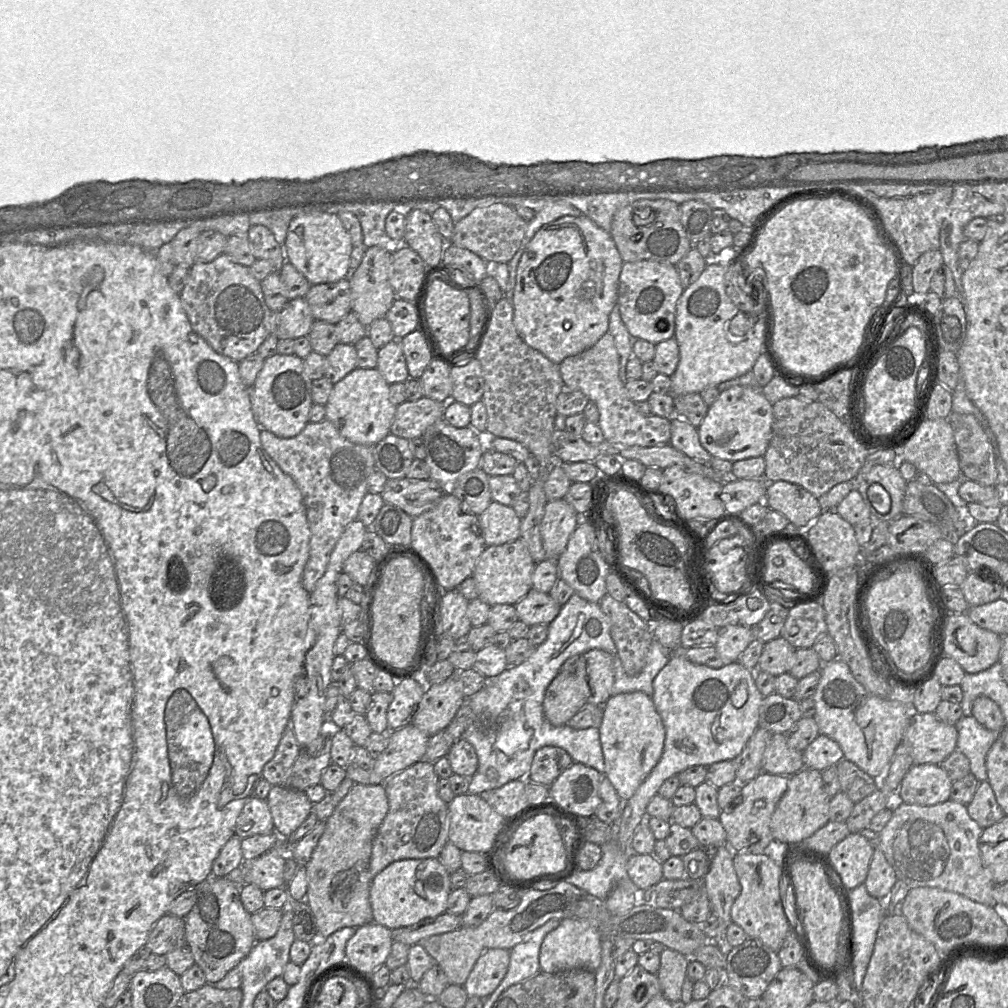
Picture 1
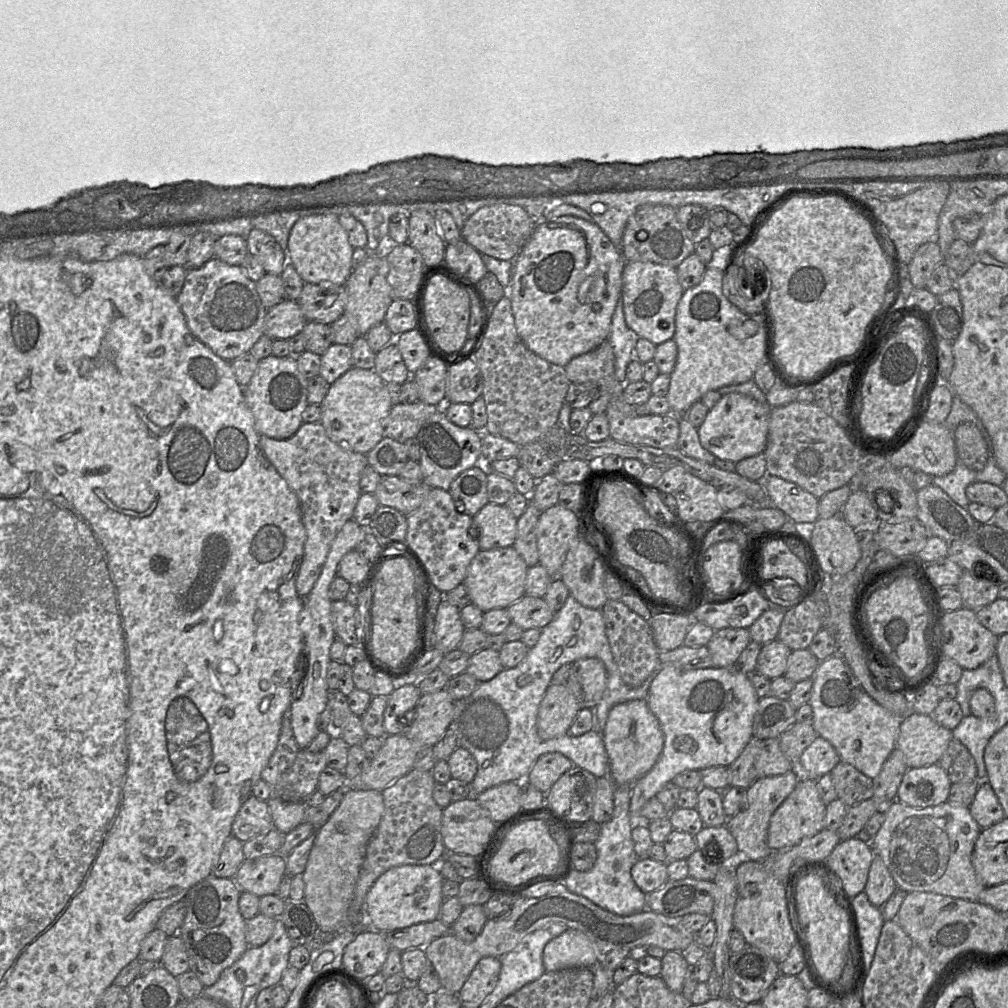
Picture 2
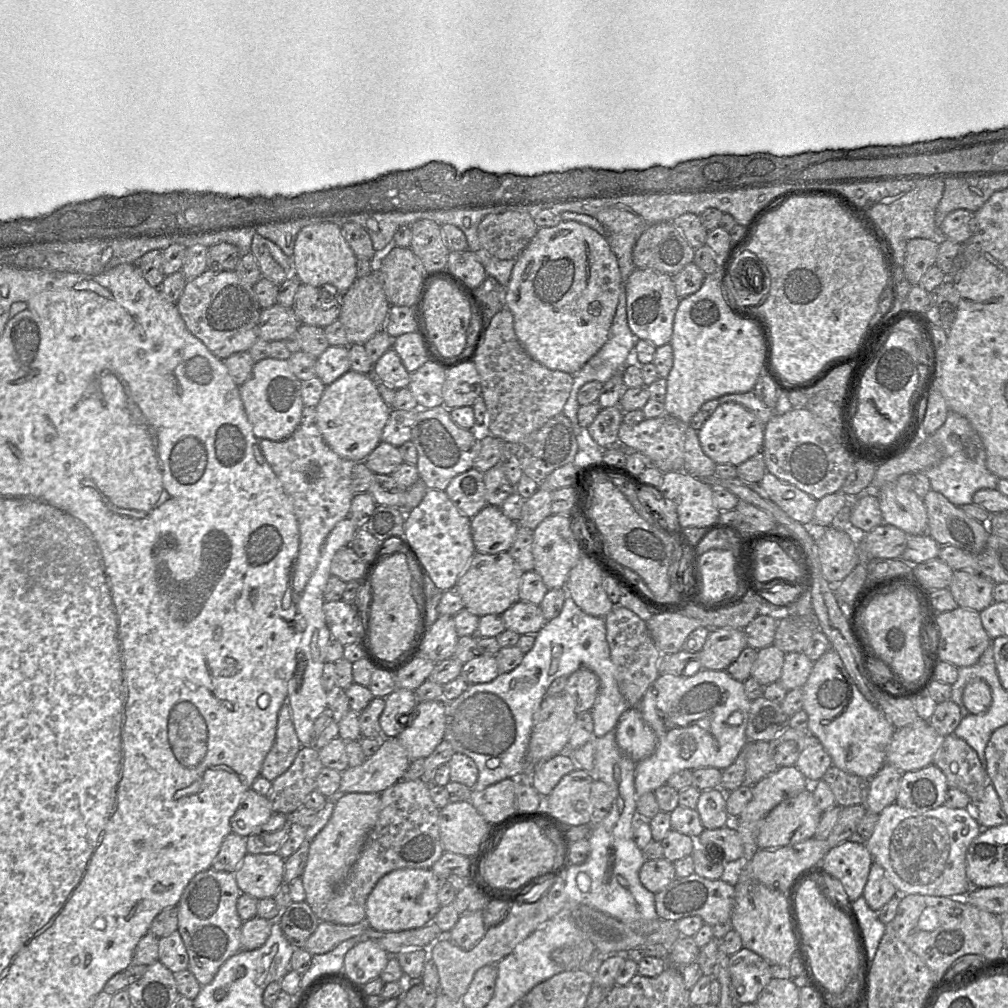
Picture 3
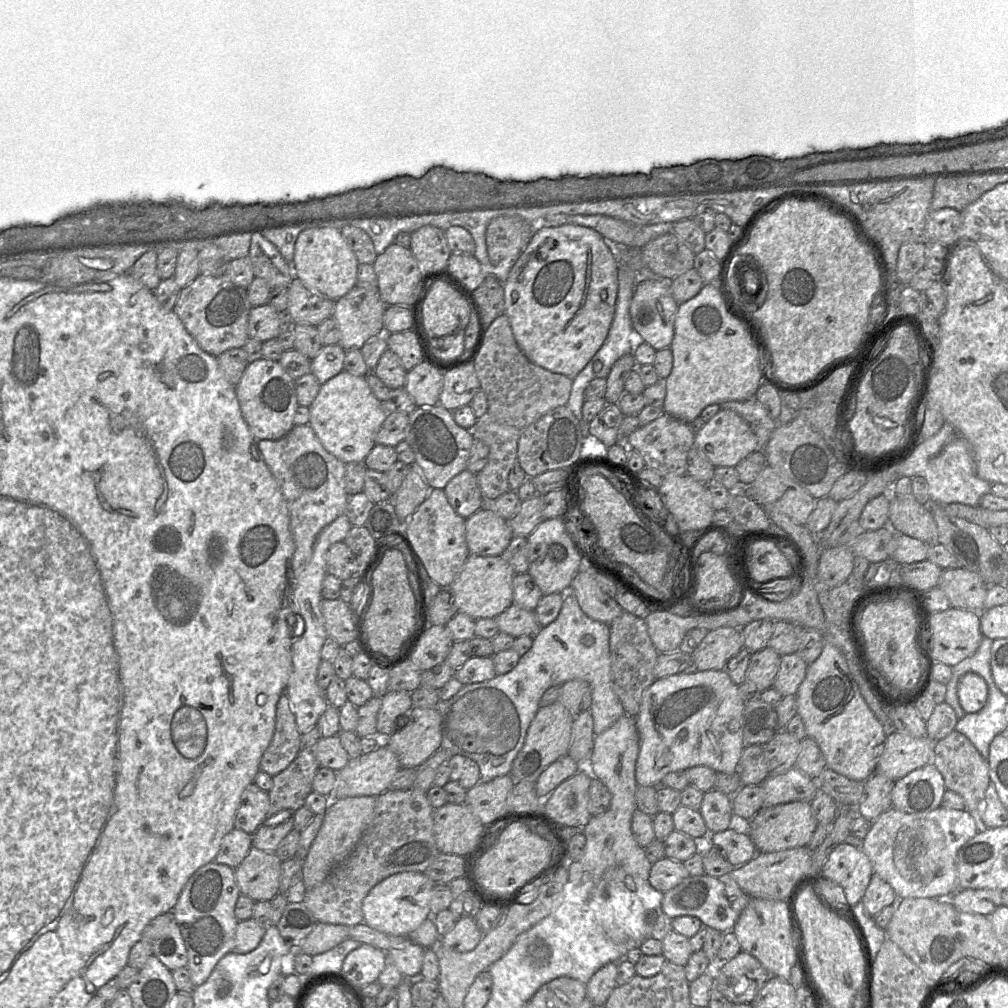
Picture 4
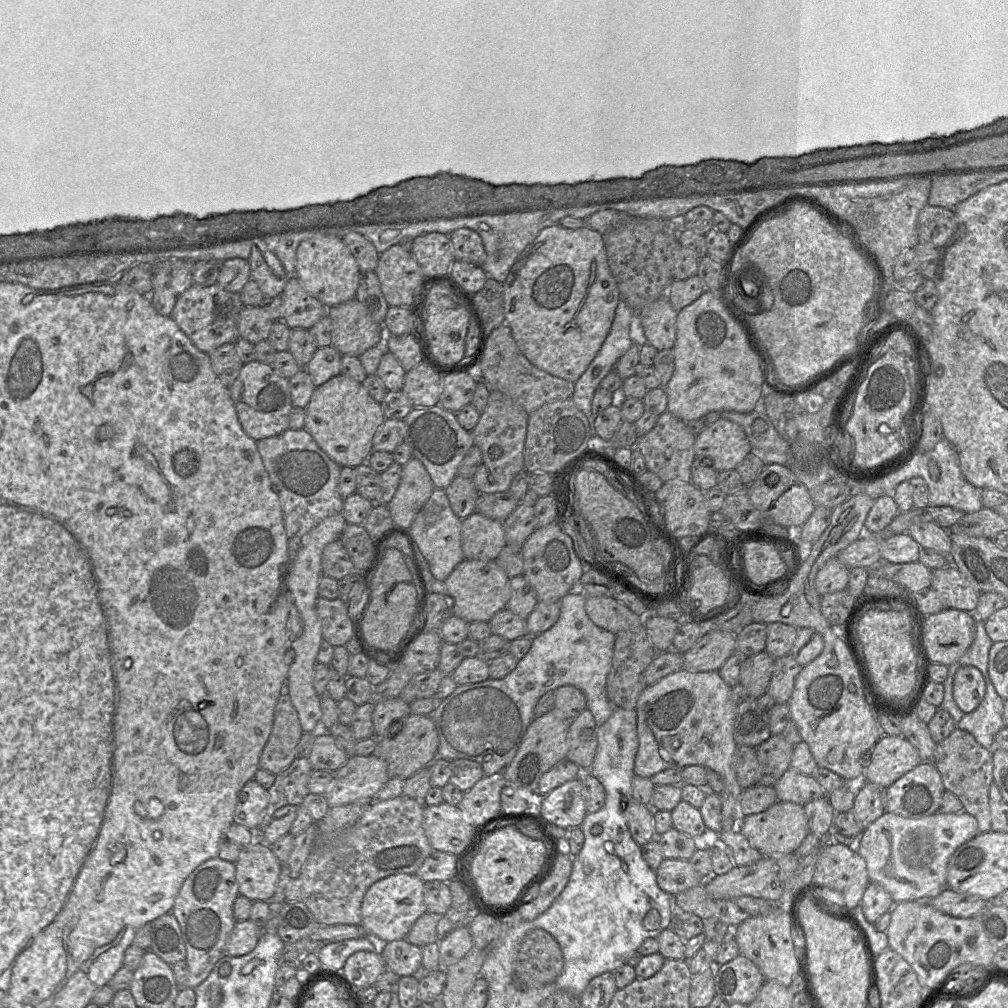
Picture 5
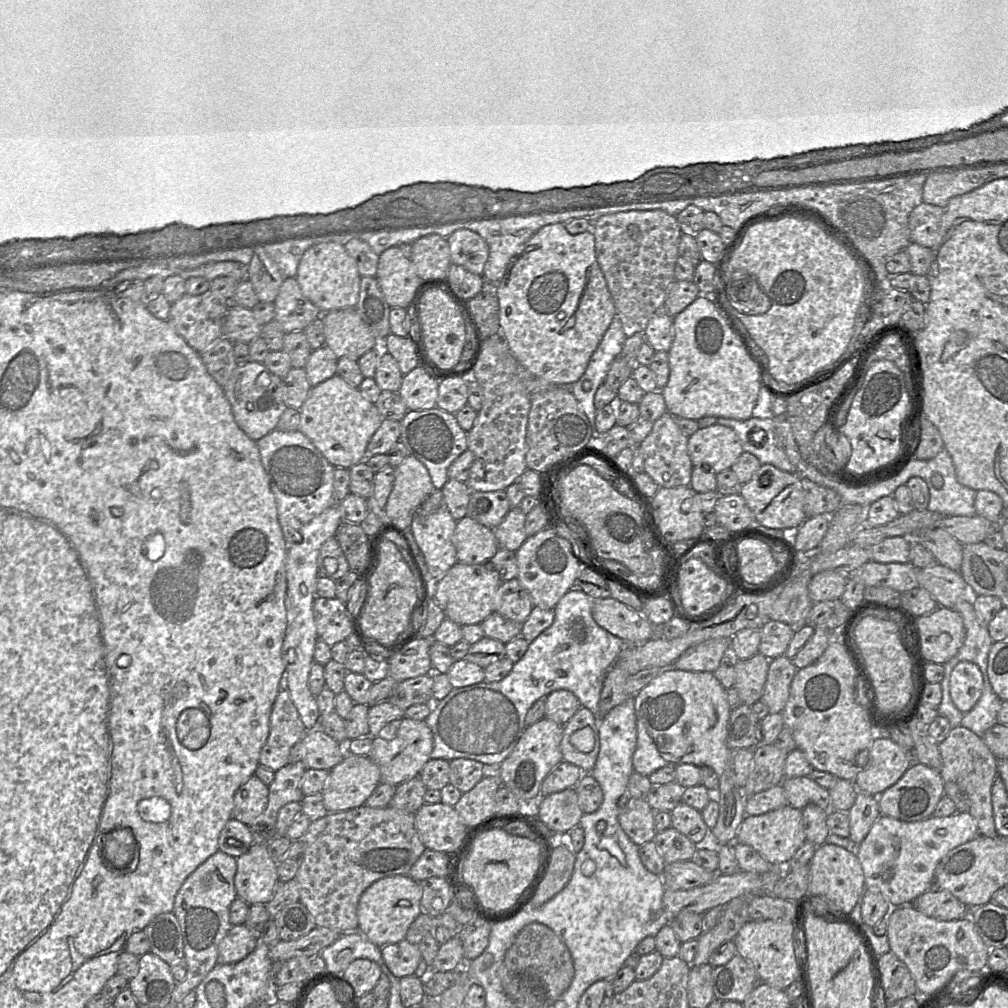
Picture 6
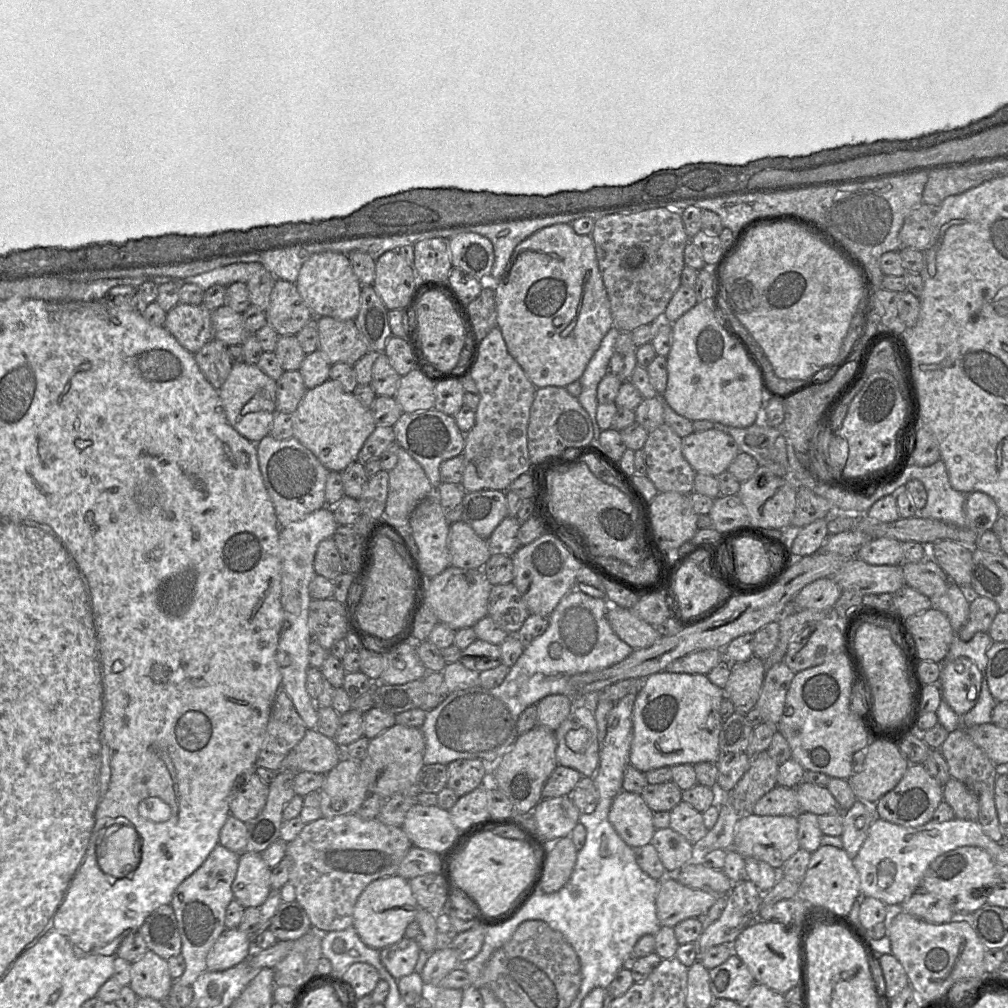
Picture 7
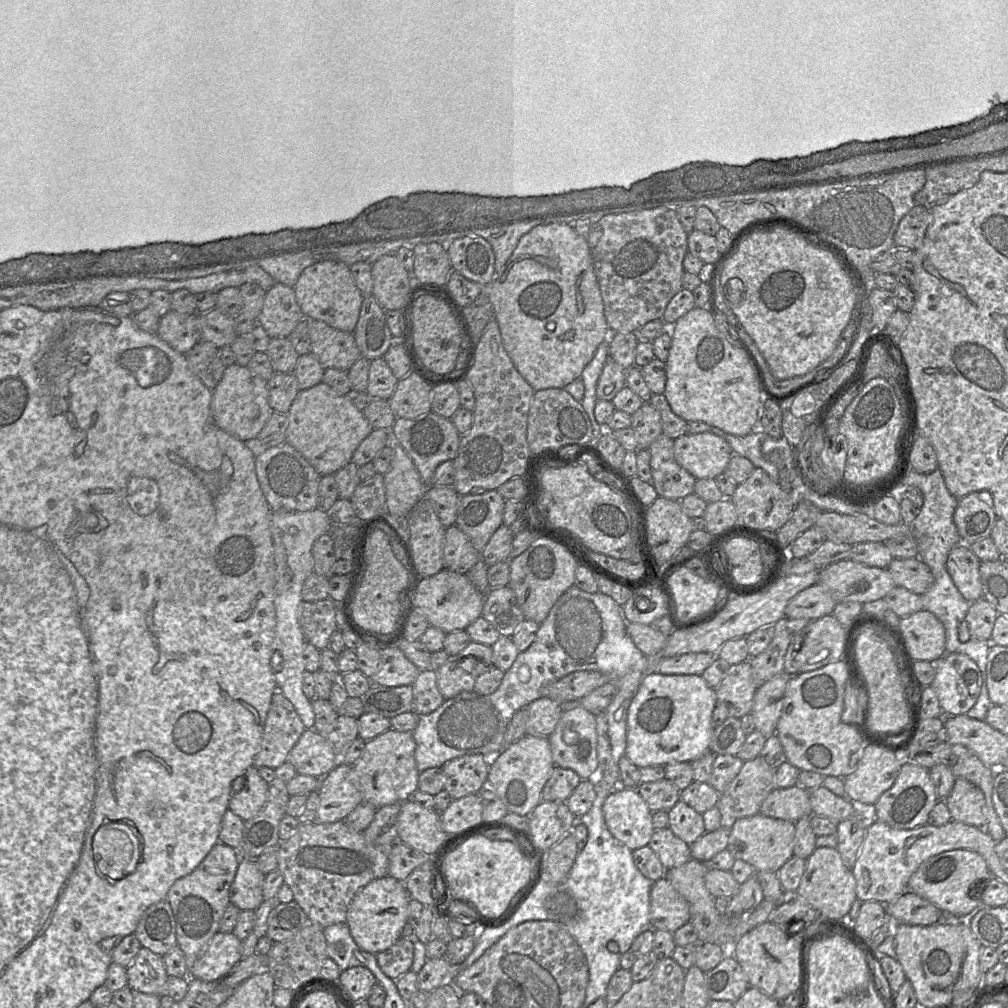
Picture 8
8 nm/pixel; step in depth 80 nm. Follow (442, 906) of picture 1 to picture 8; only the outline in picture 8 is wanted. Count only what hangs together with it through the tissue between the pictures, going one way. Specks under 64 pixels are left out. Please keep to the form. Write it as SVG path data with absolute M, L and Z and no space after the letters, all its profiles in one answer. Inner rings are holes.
M387 875L372 880L353 897L348 911L346 924L356 944L364 951L377 954L391 947L400 937L408 922L410 903L404 882Z

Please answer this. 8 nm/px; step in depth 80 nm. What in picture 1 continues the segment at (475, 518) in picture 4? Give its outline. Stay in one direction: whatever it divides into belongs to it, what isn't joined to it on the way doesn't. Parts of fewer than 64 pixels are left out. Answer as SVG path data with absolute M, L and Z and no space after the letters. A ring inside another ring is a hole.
M492 501L478 520L486 546L501 545L520 538L522 519L512 506Z

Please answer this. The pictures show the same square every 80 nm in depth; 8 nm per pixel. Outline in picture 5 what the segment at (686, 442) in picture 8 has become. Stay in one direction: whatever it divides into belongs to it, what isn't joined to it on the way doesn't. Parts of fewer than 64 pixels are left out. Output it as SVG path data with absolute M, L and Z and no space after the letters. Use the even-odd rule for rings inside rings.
M719 418L714 423L706 425L695 437L695 456L706 456L701 459L705 466L713 466L718 472L735 469L736 466L751 452L749 440L743 428L737 423Z

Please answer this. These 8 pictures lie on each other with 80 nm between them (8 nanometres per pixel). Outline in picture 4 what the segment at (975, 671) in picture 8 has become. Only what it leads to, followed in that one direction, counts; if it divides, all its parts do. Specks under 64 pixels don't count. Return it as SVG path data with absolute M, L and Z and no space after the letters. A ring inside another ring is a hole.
M966 673L959 680L957 695L959 703L966 713L976 713L980 711L987 702L987 683L976 673Z

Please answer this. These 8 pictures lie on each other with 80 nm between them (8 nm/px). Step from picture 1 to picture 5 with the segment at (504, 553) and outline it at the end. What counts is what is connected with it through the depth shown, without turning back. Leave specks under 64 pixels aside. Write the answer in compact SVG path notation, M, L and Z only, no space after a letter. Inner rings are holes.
M464 559L460 562L454 570L449 574L449 576L443 582L443 590L433 590L433 591L443 591L452 597L452 614L465 620L468 623L476 621L486 621L489 620L499 611L504 609L507 605L507 602L510 598L510 577L505 573L505 571L495 562L495 560L476 560L476 559Z

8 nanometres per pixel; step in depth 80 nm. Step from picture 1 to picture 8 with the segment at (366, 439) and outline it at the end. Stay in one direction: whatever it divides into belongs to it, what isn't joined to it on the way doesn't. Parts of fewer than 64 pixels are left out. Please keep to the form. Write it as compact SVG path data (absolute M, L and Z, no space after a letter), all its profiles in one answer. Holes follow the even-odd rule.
M324 382L300 390L287 416L286 442L298 450L322 476L334 475L352 462L355 450L373 430L363 411L347 395L339 394Z

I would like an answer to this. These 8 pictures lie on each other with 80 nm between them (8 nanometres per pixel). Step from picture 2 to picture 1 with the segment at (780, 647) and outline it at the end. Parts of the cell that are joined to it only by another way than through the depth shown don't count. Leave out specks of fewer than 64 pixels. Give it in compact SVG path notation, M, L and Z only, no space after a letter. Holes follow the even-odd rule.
M781 636L770 640L764 643L757 670L773 676L787 673L794 665L795 652L796 648Z

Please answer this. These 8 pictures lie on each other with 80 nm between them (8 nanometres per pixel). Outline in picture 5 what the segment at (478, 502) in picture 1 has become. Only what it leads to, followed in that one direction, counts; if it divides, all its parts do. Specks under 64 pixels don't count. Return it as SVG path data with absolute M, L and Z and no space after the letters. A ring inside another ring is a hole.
M456 475L445 488L450 506L460 519L464 519L476 510L476 500L479 491L472 478Z

